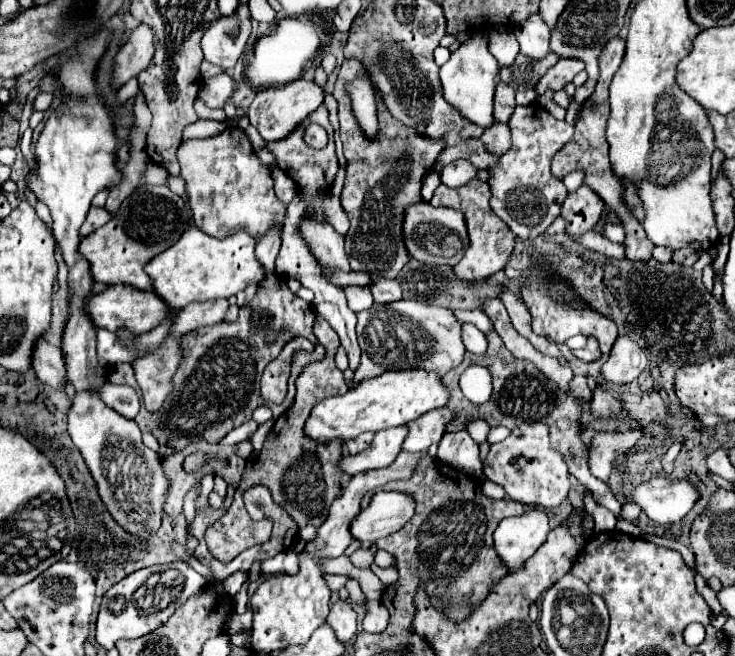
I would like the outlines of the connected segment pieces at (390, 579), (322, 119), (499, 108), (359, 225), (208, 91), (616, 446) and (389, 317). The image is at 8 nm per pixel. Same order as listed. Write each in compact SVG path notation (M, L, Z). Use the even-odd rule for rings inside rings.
M373 563L369 569L371 569L379 579L381 579L381 583L383 583L385 587L389 587L391 583L395 583L395 581L397 581L397 577L399 577L399 575L397 575L396 564L387 569L381 569L381 567L377 567L377 565Z
M321 105L319 109L315 109L307 119L303 119L285 139L279 139L279 141L273 141L269 143L271 151L275 151L275 157L279 159L279 169L283 169L299 187L299 191L303 195L321 195L321 193L327 193L331 191L331 183L335 179L335 173L337 173L337 155L335 155L335 143L333 143L333 125L329 123L329 113L327 113L327 107ZM309 123L321 123L327 133L329 133L329 143L325 149L321 151L315 151L311 147L307 147L303 143L303 131Z
M499 81L495 97L493 97L493 117L497 121L507 123L513 109L515 109L515 91L513 91L513 87L507 87L507 83Z
M345 59L339 69L335 91L333 91L333 97L339 103L341 141L347 159L347 175L341 191L341 205L351 221L351 227L345 235L345 247L353 271L367 273L373 281L381 277L395 279L401 267L411 259L403 243L405 209L413 203L423 201L421 197L423 177L435 167L435 161L447 143L443 137L431 139L427 135L419 135L413 127L399 123L387 111L381 93L377 89L375 89L375 97L377 97L379 133L375 139L367 139L363 129L359 127L359 121L353 115L351 99L345 89L347 83L351 83L355 77L363 73L365 67L359 61Z
M221 73L203 81L199 89L199 97L207 103L207 107L221 109L223 103L235 93L235 89L237 89L237 79L229 73Z
M599 431L595 433L589 445L589 471L601 481L607 481L611 473L611 463L631 449L641 437L646 436L644 431Z
M401 299L389 305L373 305L357 313L357 339L361 347L361 365L355 371L355 381L377 377L385 369L427 367L445 375L463 359L461 323L449 309L433 307L413 299Z

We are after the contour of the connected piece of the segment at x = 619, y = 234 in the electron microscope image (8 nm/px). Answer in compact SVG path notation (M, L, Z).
M605 223L601 235L603 235L605 239L613 241L613 243L623 243L623 239L625 239L623 227L621 227L621 225L613 225L613 223Z

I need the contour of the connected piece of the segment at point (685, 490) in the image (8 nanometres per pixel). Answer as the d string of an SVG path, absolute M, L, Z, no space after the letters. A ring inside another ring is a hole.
M653 477L631 493L631 501L639 503L647 517L659 525L681 521L699 497L699 489L689 481L669 477Z

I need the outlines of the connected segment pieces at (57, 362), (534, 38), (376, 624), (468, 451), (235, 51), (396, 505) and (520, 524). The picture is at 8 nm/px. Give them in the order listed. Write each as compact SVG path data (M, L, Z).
M43 337L35 341L31 365L43 383L51 383L53 387L65 381L65 367L63 367L63 353L59 347L51 345Z
M535 13L525 25L515 27L515 35L517 41L521 45L521 53L531 57L531 59L543 59L551 53L549 49L549 29L543 23L543 19L539 19L539 13Z
M367 601L367 615L363 619L363 631L381 633L385 631L389 621L389 613L381 601Z
M467 431L445 433L439 441L437 457L443 463L471 475L473 479L479 479L483 475L483 463L479 461L479 445L471 439Z
M241 3L241 9L235 15L221 17L219 21L211 23L211 27L201 39L204 59L221 67L223 71L233 69L251 33L249 19L251 15L247 3Z
M377 491L367 509L351 521L351 537L361 543L375 543L399 531L413 515L413 499L399 491Z
M541 509L507 517L493 533L495 549L509 569L517 569L543 545L549 529L549 517Z

